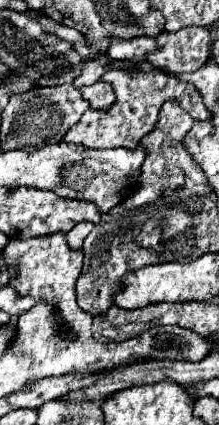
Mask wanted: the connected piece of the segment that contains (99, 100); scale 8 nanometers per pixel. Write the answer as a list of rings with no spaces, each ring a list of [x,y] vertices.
[[[107,82],[83,86],[79,92],[95,110],[107,110],[107,108],[111,108],[111,104],[115,104],[115,92],[113,92],[111,84],[107,84]]]

